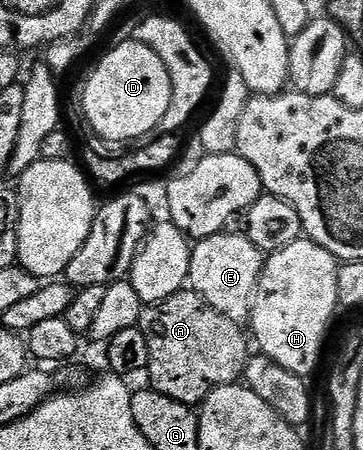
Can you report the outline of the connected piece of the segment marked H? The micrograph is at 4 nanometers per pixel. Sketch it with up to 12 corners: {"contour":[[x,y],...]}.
{"contour":[[307,237],[264,260],[260,354],[312,376],[339,311],[334,255]]}

